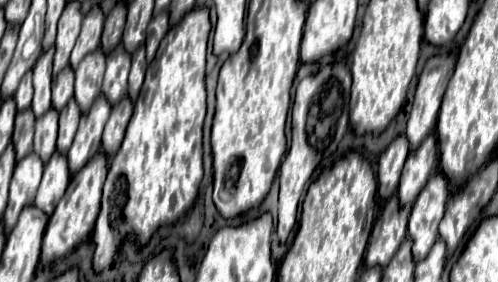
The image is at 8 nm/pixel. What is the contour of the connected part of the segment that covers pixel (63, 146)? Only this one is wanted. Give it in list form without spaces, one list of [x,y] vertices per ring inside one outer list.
[[[68,101],[68,105],[60,111],[60,131],[58,131],[58,151],[60,153],[68,153],[74,133],[78,129],[78,119],[80,119],[80,107],[76,105],[76,101]]]

